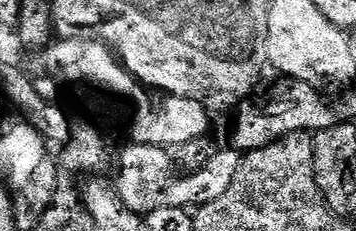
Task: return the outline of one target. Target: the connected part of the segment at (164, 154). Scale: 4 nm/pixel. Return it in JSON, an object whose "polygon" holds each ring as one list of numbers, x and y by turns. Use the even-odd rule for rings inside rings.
{"polygon":[[127,143,119,153,119,170,115,173,113,188,121,203,125,203,129,211,140,215,161,207,187,209,213,203,213,199,219,199,228,190,233,175,237,173,241,157,234,148,231,149,220,148,200,170,177,176,171,164,171,154,164,146],[175,176,179,177,176,181]]}

